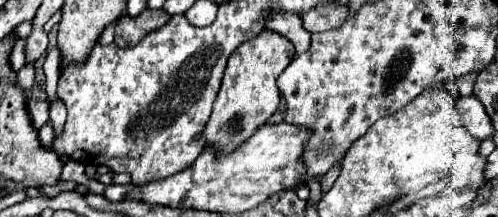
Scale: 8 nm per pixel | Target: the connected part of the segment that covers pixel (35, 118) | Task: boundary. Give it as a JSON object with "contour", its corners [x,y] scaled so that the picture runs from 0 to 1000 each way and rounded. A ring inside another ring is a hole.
{"contour":[[[58,438],[54,475],[58,475],[58,502],[62,502],[62,558],[66,558],[70,594],[82,594],[98,558],[98,465],[70,465]]]}

